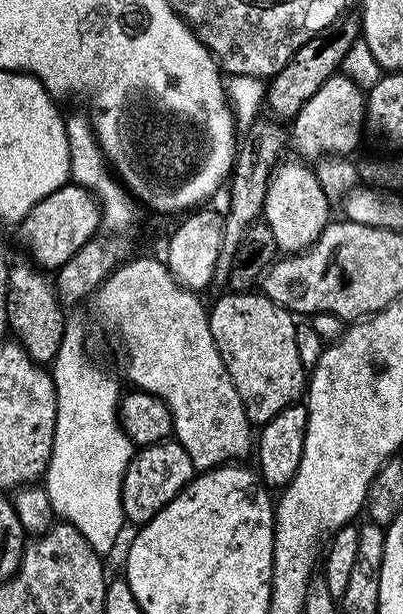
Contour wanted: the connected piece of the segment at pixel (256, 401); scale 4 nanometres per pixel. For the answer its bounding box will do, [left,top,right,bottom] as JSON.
[210,291,306,427]

